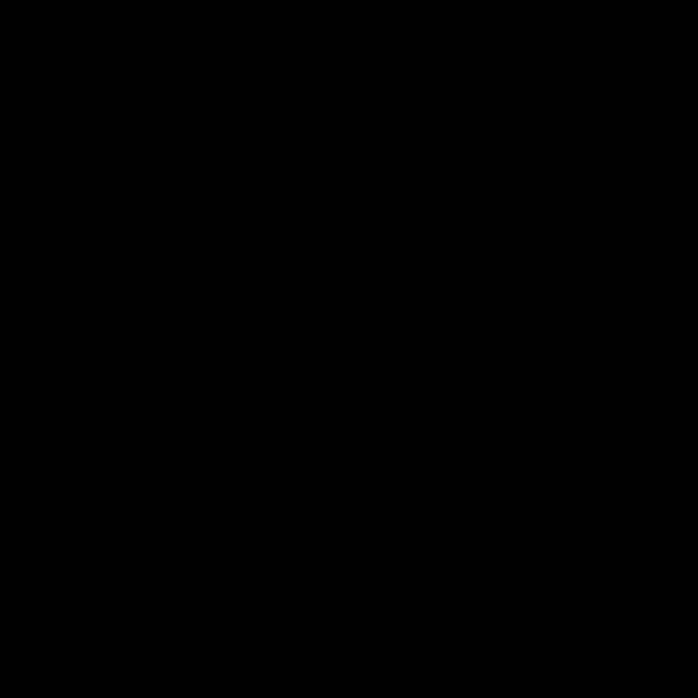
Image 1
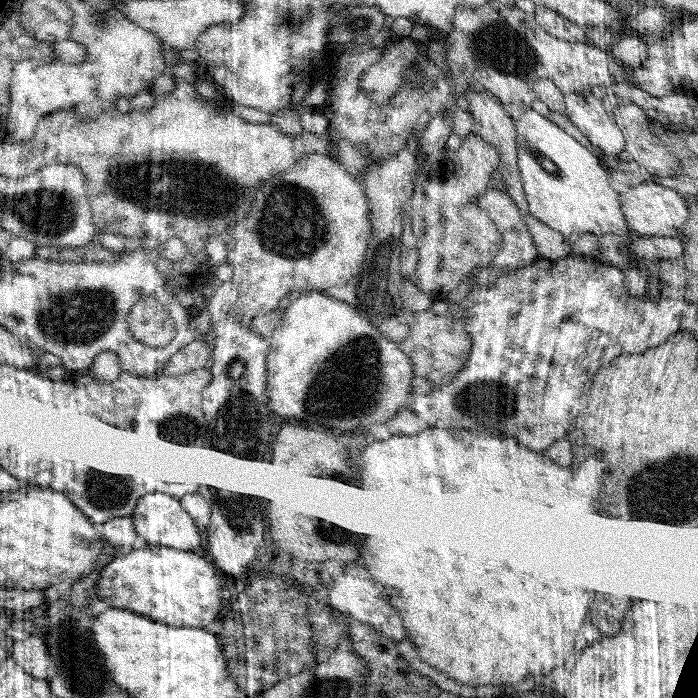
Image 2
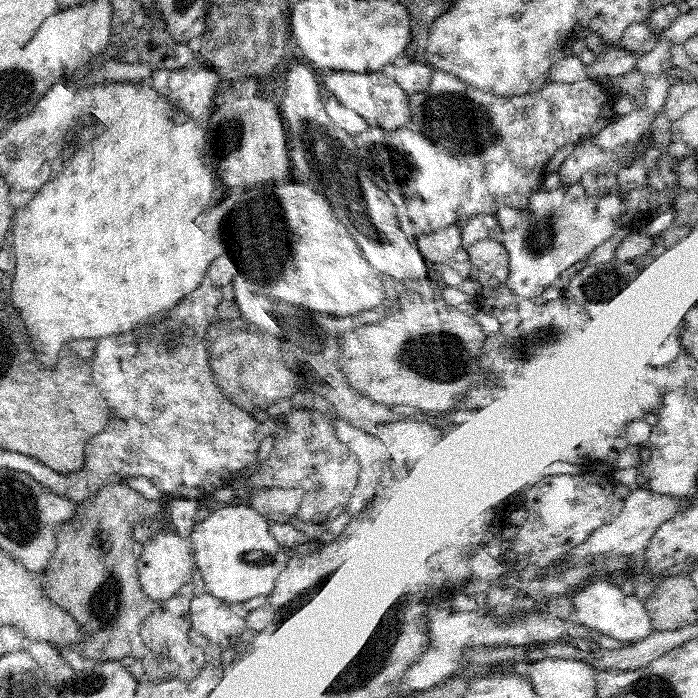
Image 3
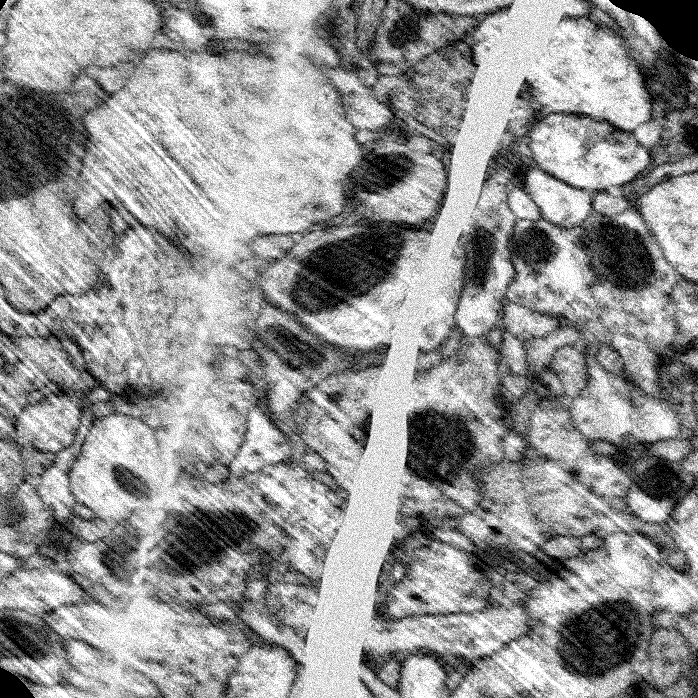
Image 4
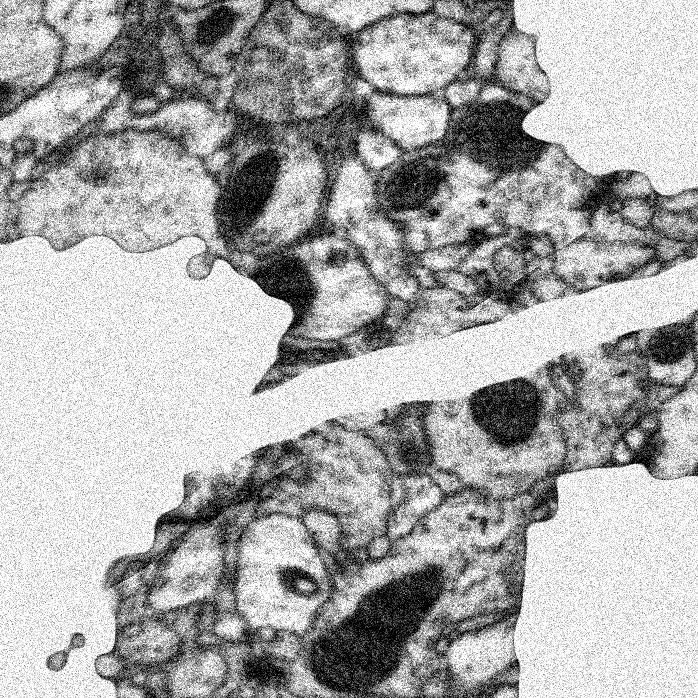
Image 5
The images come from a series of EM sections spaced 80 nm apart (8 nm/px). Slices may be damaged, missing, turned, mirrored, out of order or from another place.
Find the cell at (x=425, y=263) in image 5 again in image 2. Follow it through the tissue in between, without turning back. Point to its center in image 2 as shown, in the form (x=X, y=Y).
(x=196, y=353)

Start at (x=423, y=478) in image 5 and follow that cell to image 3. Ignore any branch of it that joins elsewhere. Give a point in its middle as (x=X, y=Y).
(x=374, y=453)

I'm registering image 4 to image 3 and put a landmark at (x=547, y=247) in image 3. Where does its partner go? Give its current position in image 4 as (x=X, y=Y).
(x=639, y=405)

